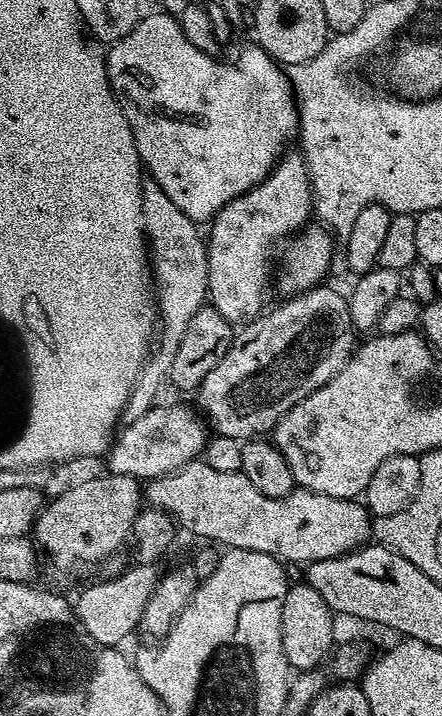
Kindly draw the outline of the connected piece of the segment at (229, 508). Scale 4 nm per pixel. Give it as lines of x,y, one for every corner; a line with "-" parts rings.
203,458
194,459
176,472
159,479
147,481
146,500
151,507
162,508
170,513
181,529
189,528
194,535
205,536
208,539
205,541
229,549
241,548
270,554
281,562
301,566
310,565
322,558
338,558
356,548
363,548
374,532
373,517
368,517
359,499
330,498
321,492
308,492
301,487
282,498
270,498
262,494
262,490
258,490
258,486
254,486
254,482
250,482
250,478
246,478
243,472
226,474
223,470
214,470

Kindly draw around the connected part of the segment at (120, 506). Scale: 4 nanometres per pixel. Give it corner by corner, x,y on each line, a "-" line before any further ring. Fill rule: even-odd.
112,472
92,476
45,503
34,525
34,540
43,555
45,552
52,556
52,564
58,571
80,572
126,544
141,507
140,480

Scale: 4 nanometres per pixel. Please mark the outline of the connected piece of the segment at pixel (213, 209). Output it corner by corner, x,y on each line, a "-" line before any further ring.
155,11
141,15
134,30
107,49
108,81
134,134
143,171
186,218
208,222
222,206
272,173
276,161
289,147
288,139
298,132
296,98
287,71
263,48
244,48
236,64
223,64
223,59
207,56
189,42
175,15

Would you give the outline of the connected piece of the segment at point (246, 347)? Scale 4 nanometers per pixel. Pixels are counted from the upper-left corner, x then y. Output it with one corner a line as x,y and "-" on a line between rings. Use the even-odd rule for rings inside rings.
317,286
307,292
285,299
276,309
265,311
254,320
249,320
244,328
235,333
230,350
222,357
222,362
206,374
198,389
199,411
214,429
215,435
234,438
241,442
255,440
271,433
276,423
291,410
295,404
305,400
314,390
326,386
334,374
344,369
358,344
358,333
352,327
350,310
345,293
332,288

